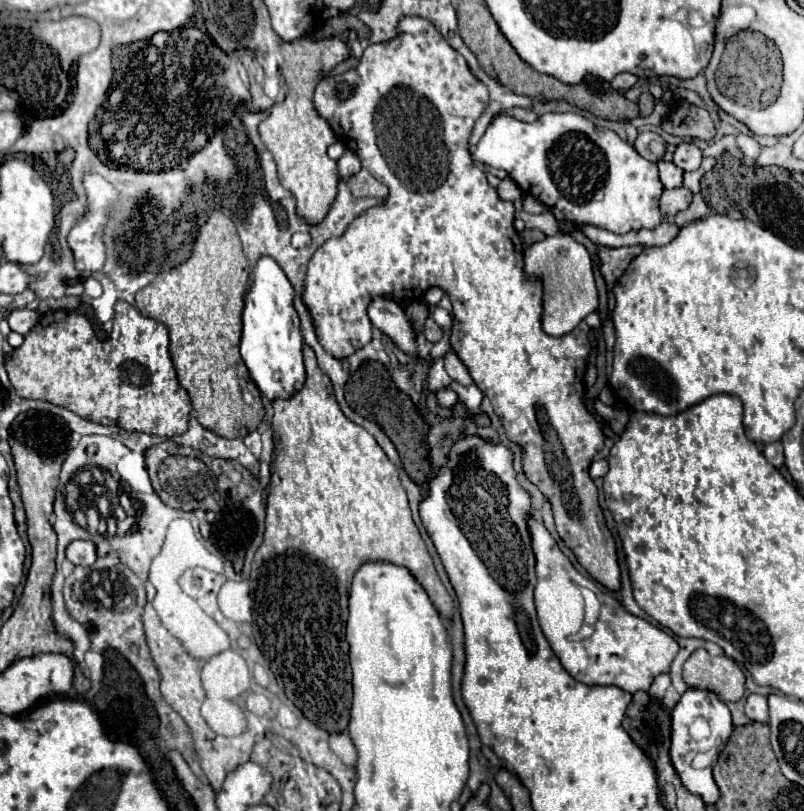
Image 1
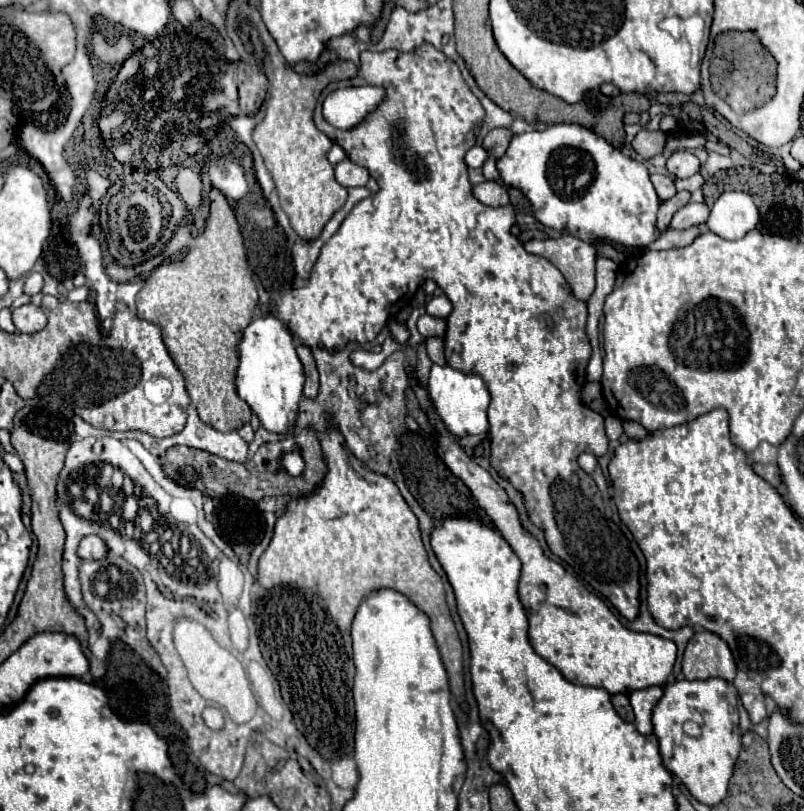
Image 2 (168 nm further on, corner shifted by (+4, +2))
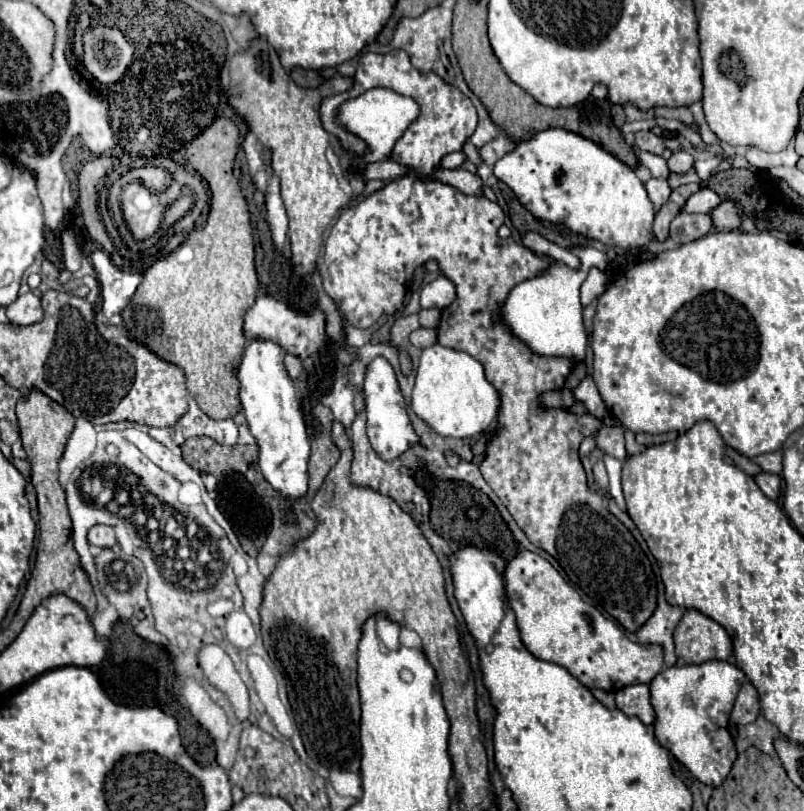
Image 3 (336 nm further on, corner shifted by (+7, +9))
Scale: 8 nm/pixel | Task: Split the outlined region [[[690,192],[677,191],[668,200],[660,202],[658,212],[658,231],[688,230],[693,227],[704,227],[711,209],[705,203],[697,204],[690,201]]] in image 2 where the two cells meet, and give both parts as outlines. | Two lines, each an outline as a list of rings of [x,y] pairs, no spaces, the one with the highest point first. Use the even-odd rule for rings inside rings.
[[[677,191],[677,194],[672,196],[672,198],[660,202],[660,207],[657,211],[659,233],[669,229],[670,221],[672,221],[675,212],[689,203],[690,194],[687,191]]]
[[[689,201],[680,210],[677,210],[670,221],[670,230],[688,230],[693,227],[704,227],[711,209],[705,203],[697,204]]]

